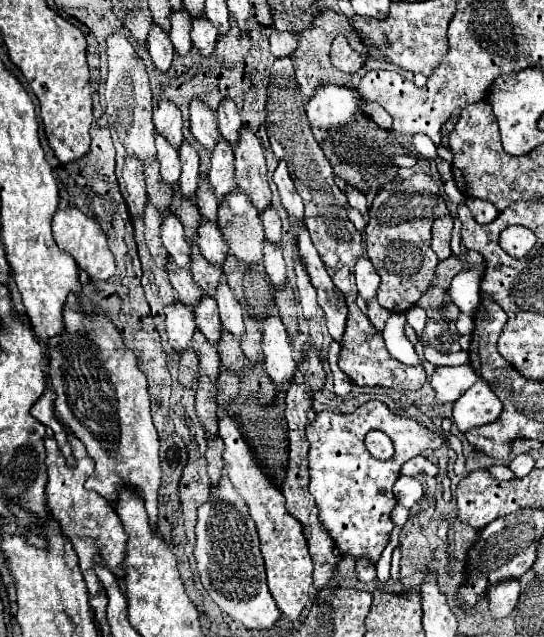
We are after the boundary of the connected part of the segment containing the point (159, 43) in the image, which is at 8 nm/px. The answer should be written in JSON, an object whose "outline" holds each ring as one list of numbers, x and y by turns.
{"outline":[[156,25,150,29,150,35,148,35,148,53,154,61,154,65,166,73,170,69,170,63,172,63,172,57,174,57,174,49,172,49,172,43,170,43,170,37,166,31,158,29]]}

